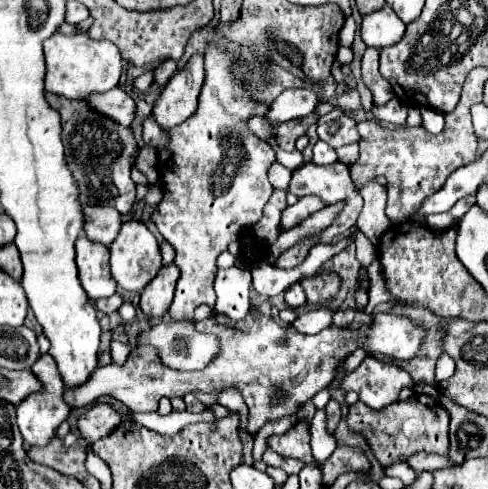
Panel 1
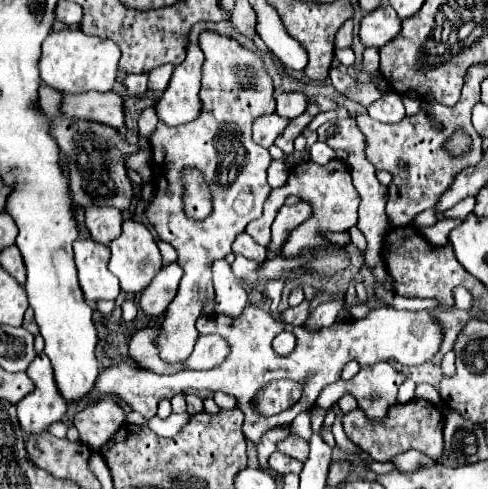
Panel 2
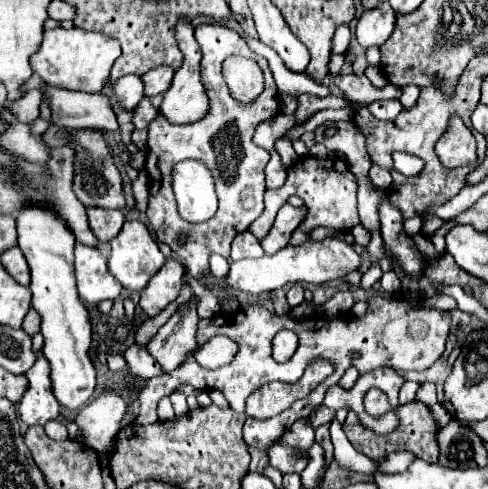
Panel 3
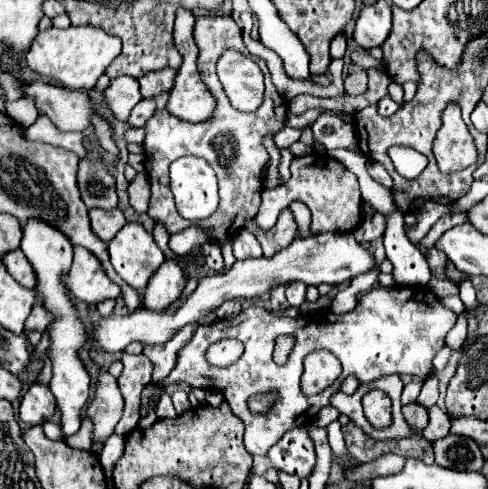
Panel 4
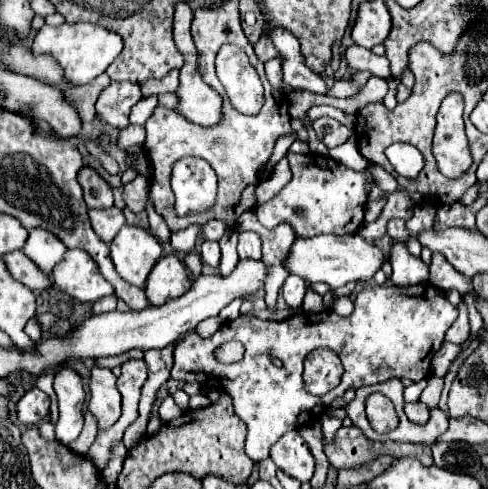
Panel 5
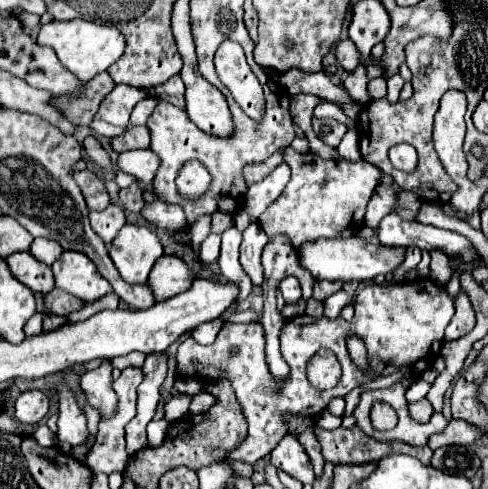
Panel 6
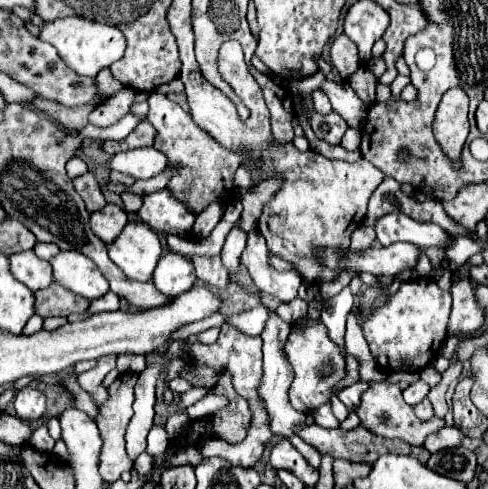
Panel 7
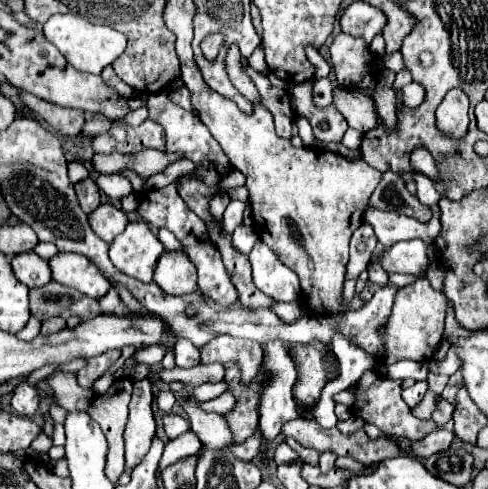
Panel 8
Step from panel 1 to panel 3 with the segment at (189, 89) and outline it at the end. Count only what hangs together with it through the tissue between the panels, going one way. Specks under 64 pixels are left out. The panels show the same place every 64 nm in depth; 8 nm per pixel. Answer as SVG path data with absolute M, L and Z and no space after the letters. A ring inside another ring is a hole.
M180 20L178 28L176 28L176 40L178 40L178 46L180 46L180 50L184 54L184 62L176 70L172 86L164 92L164 100L160 104L160 114L164 114L166 120L172 122L172 124L188 124L188 122L200 120L206 114L206 108L208 108L208 98L204 96L204 86L200 82L202 52L200 52L200 46L196 44L192 26L188 22L184 22L184 20Z

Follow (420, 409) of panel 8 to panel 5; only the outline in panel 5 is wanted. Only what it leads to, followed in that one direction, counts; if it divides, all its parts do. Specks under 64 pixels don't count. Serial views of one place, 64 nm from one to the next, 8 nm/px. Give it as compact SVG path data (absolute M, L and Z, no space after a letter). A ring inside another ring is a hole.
M412 402L412 404L404 404L406 408L406 416L408 420L412 420L414 424L426 424L430 418L430 410L426 404L422 402Z

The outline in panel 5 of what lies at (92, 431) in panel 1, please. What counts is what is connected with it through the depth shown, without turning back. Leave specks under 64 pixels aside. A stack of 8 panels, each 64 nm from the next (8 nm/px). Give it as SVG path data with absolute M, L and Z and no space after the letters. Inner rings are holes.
M92 368L90 376L90 402L88 410L98 420L98 430L106 432L118 422L122 398L116 388L116 376L108 368Z

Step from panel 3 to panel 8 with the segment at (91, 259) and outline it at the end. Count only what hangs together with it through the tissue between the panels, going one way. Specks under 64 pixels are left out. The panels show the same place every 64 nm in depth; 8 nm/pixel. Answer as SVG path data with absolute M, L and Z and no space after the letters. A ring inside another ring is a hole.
M60 252L50 258L52 280L84 292L86 296L100 298L110 290L110 282L102 276L102 272L92 264L86 256L74 252Z

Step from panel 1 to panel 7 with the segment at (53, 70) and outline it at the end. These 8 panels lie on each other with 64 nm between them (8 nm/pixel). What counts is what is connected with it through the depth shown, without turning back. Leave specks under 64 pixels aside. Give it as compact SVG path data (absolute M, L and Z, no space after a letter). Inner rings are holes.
M76 16L48 22L40 32L40 40L52 44L68 68L72 68L80 76L90 76L90 78L94 78L100 70L114 64L126 50L126 38L120 30L116 30L116 26L90 22Z

